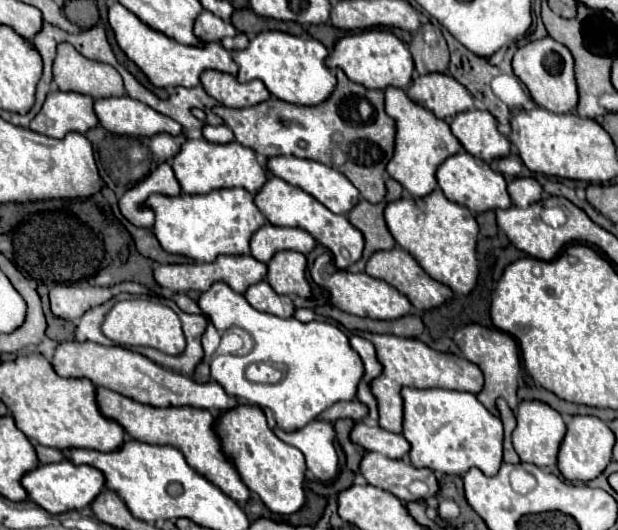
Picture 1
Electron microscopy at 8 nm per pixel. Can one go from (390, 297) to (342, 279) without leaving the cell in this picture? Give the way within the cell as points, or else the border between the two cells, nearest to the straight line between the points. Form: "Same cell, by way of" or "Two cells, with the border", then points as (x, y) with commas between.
Same cell, by way of (355, 290)

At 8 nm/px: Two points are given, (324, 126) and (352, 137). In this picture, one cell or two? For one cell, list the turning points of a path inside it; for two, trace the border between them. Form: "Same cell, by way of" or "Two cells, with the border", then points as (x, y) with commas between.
Same cell, by way of (336, 127)

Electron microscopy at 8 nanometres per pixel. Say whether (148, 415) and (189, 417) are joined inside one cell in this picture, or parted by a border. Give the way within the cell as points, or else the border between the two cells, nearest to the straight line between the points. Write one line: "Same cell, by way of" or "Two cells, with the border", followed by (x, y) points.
Same cell, by way of (168, 412)

